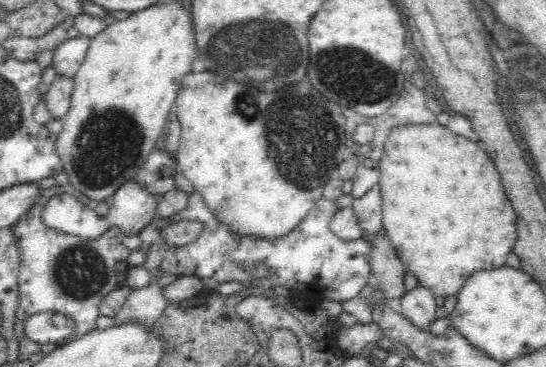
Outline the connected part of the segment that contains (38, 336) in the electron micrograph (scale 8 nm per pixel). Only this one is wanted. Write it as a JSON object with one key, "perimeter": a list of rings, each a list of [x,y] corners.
{"perimeter":[[[49,311],[33,314],[24,321],[26,339],[34,342],[37,347],[43,343],[57,343],[69,339],[75,328],[73,318]]]}

